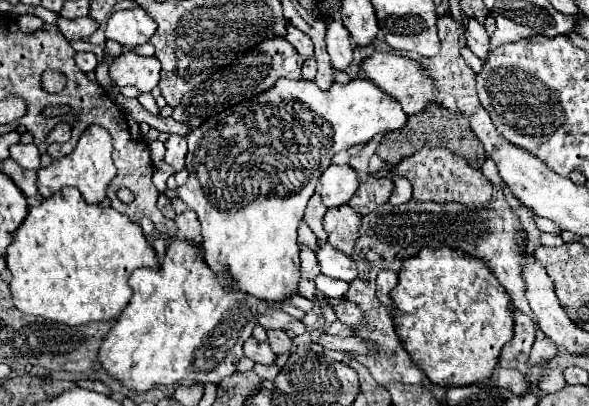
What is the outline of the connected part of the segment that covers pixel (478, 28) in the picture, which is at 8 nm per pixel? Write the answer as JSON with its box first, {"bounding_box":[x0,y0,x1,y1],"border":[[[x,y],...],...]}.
{"bounding_box":[464,17,488,61],"border":[[[464,17],[464,37],[466,37],[466,45],[470,47],[470,51],[476,53],[482,61],[486,61],[486,57],[488,57],[488,33],[486,33],[484,25],[474,17]]]}

